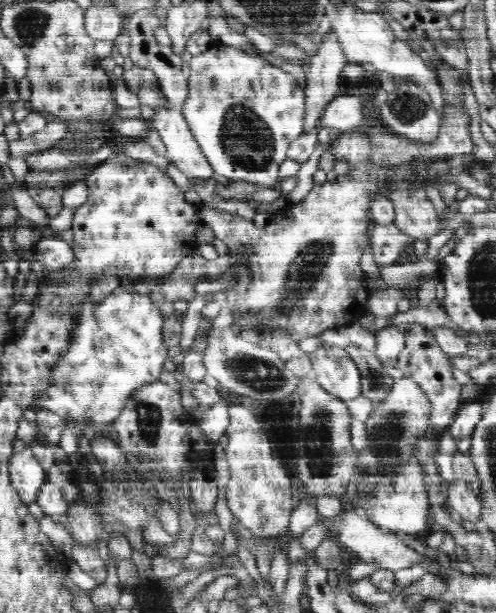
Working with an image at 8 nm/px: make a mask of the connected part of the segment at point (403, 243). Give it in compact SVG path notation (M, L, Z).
M391 223L375 224L371 242L375 261L378 267L384 268L398 263L401 252L411 246L414 240Z

